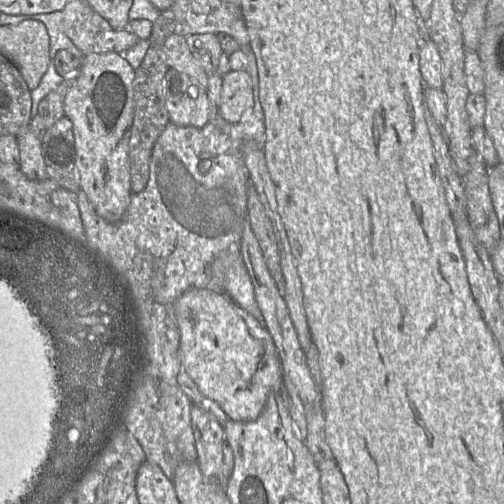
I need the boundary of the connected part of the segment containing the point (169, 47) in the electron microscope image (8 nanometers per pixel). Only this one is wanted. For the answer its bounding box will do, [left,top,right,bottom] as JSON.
[162,34,209,89]

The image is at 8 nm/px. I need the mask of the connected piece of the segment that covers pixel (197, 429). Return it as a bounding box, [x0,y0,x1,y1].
[190,405,228,487]

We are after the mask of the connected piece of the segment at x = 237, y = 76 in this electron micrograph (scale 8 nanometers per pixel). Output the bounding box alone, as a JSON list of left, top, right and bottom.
[219,70,254,122]

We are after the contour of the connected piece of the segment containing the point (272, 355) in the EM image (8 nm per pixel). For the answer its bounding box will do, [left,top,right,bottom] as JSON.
[174,288,282,422]

